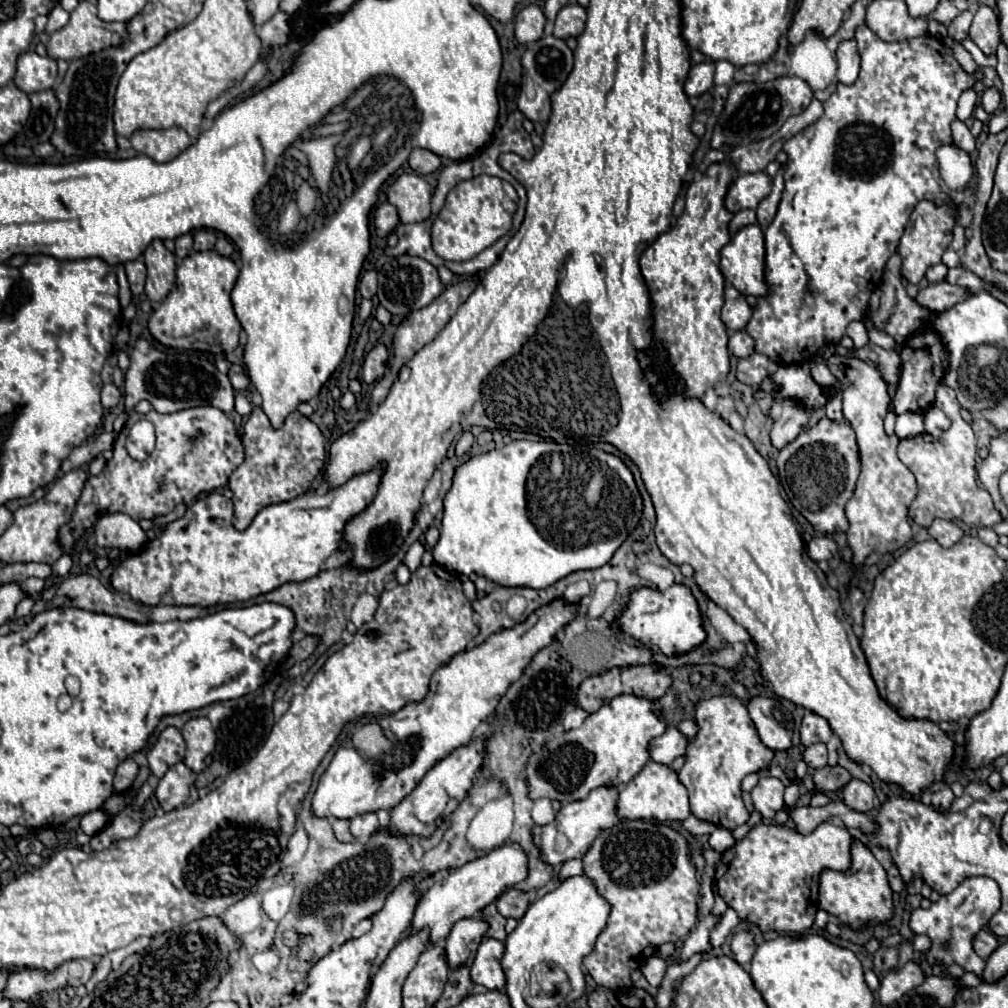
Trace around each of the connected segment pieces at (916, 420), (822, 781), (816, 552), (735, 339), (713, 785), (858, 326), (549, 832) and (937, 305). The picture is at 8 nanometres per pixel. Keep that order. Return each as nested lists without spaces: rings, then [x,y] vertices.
[[[907,412],[897,415],[895,434],[899,439],[915,436],[924,432],[924,421],[920,414]]]
[[[823,767],[823,769],[817,769],[813,773],[813,781],[815,781],[815,789],[817,791],[837,791],[841,787],[845,787],[849,783],[851,775],[847,773],[847,769],[843,767]]]
[[[825,535],[813,537],[813,539],[807,543],[807,555],[809,555],[813,561],[831,559],[833,555],[837,555],[837,543],[835,543],[831,537],[825,537]]]
[[[737,331],[729,337],[729,351],[735,355],[735,357],[751,357],[755,353],[755,343],[753,339],[745,333],[745,331]]]
[[[721,695],[695,705],[697,735],[685,751],[685,765],[679,781],[689,793],[691,813],[707,823],[733,831],[749,819],[749,811],[741,801],[741,779],[749,773],[769,767],[773,751],[761,743],[747,707],[733,695]]]
[[[853,321],[847,327],[846,334],[852,339],[854,348],[860,347],[860,340],[864,340],[864,323]]]
[[[613,787],[593,789],[587,799],[563,805],[557,811],[555,821],[541,825],[541,827],[539,825],[533,827],[533,831],[531,831],[533,843],[539,847],[539,851],[545,845],[545,863],[549,863],[549,865],[557,865],[557,863],[561,865],[567,859],[581,859],[587,853],[593,839],[597,837],[597,833],[601,833],[617,823],[615,809],[617,809],[617,789],[613,789]]]
[[[943,281],[943,283],[931,283],[919,289],[915,301],[933,313],[943,313],[945,309],[951,309],[955,303],[967,299],[970,295],[967,290]]]

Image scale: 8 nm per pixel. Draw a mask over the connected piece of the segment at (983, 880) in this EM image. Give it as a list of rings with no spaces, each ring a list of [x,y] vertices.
[[[971,877],[965,879],[953,893],[941,895],[941,899],[933,903],[929,909],[921,909],[921,907],[915,909],[911,913],[909,927],[915,935],[927,935],[931,939],[931,947],[925,953],[925,959],[931,967],[957,963],[965,971],[981,977],[985,969],[985,961],[975,953],[973,937],[977,937],[977,933],[989,923],[989,919],[997,913],[999,907],[1001,907],[1001,893],[997,883],[989,877]]]

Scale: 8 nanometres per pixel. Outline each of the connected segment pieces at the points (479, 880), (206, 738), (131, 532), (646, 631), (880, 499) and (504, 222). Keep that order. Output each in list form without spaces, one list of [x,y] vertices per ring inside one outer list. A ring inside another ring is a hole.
[[[517,843],[493,849],[485,857],[479,857],[479,859],[459,867],[459,869],[449,871],[425,895],[421,895],[421,899],[415,907],[411,927],[405,931],[405,937],[427,929],[429,931],[429,943],[435,945],[437,941],[441,941],[449,935],[451,927],[459,919],[475,917],[485,905],[495,901],[503,893],[503,889],[513,887],[515,883],[523,881],[525,877],[527,877],[527,857]]]
[[[207,717],[189,719],[183,727],[183,739],[187,743],[185,765],[195,773],[207,767],[207,757],[215,751],[215,731]]]
[[[115,513],[99,517],[99,523],[95,525],[95,541],[99,547],[135,553],[145,545],[147,535],[129,515]]]
[[[673,583],[667,591],[659,591],[653,587],[635,589],[629,595],[625,609],[621,611],[621,615],[617,615],[617,621],[613,623],[635,643],[655,647],[667,657],[673,657],[677,653],[679,655],[689,653],[691,649],[699,647],[707,639],[699,603],[685,583]]]
[[[833,355],[827,361],[827,367],[841,385],[843,415],[849,419],[851,427],[857,433],[857,445],[861,453],[861,475],[857,479],[857,489],[847,503],[847,543],[853,551],[851,563],[855,569],[859,569],[873,551],[889,553],[909,543],[911,525],[907,511],[909,503],[917,497],[917,483],[913,473],[897,457],[899,439],[895,435],[885,435],[883,431],[883,419],[891,397],[885,379],[881,377],[881,371],[859,359],[841,355]]]
[[[479,175],[457,183],[449,191],[445,207],[441,209],[441,213],[433,223],[431,239],[435,243],[435,253],[447,261],[473,259],[509,231],[515,209],[517,209],[517,193],[513,185],[503,179]]]

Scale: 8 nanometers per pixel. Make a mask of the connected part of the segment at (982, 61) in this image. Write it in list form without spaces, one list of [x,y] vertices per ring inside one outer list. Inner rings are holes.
[[[969,37],[964,39],[962,45],[965,49],[972,55],[973,59],[980,67],[990,66],[995,68],[997,65],[996,54],[991,55],[990,57],[986,56],[978,47],[971,41]]]

